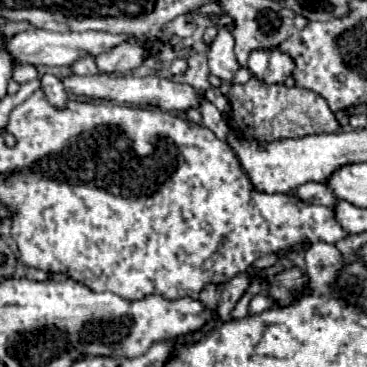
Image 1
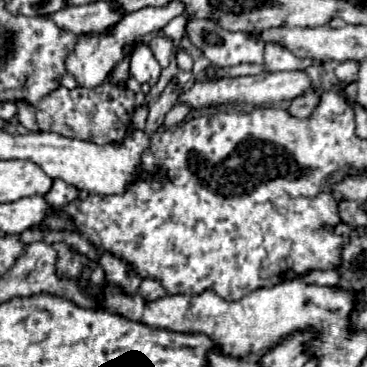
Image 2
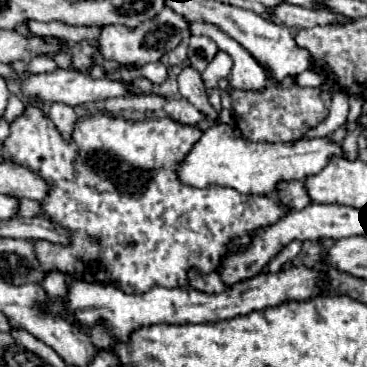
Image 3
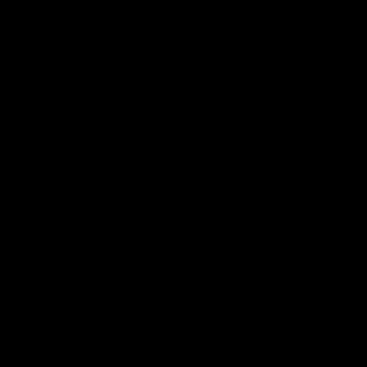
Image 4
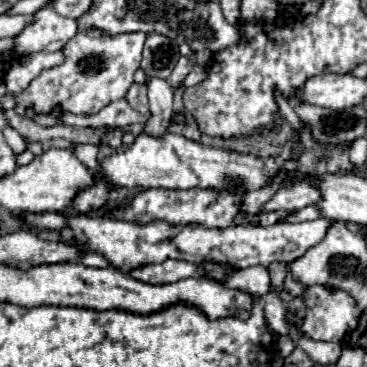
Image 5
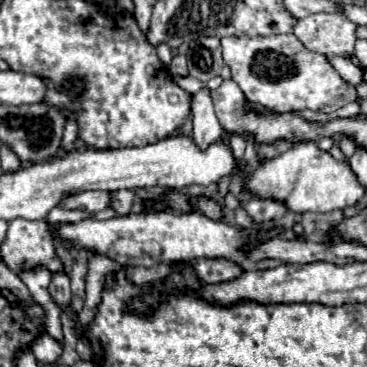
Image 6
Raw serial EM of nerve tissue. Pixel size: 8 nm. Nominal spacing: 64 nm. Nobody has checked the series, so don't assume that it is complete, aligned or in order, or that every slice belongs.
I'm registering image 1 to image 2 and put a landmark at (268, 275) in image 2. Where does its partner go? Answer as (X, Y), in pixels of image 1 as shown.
(100, 275)

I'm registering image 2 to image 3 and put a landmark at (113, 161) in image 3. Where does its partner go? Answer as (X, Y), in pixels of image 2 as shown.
(246, 161)

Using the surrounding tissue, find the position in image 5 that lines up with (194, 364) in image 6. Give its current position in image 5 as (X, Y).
(174, 361)

